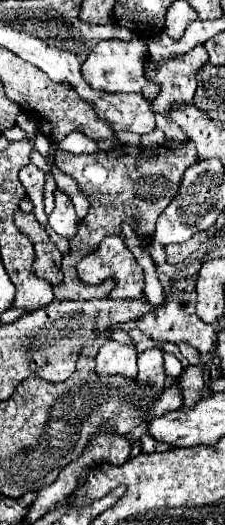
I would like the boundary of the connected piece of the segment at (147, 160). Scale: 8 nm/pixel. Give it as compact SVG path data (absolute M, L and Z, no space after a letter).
M187 141L181 149L171 149L167 145L161 145L161 147L131 147L131 145L117 145L113 147L111 151L97 151L97 153L91 153L91 155L73 155L73 153L67 153L67 151L57 151L55 155L55 163L57 167L73 177L79 185L79 189L83 191L83 195L89 199L91 203L91 209L89 209L89 215L81 221L79 225L79 231L77 231L77 237L71 239L71 253L63 257L63 281L53 287L55 291L55 299L59 301L67 301L67 299L79 299L79 301L85 301L85 299L101 299L101 297L109 297L109 291L113 291L115 287L115 279L107 279L103 281L101 285L87 285L83 283L79 277L77 277L77 263L79 259L83 259L83 255L89 255L91 251L95 251L95 247L99 247L99 243L109 237L109 235L119 235L123 237L121 233L121 225L127 223L131 225L131 229L137 233L137 237L141 241L149 241L155 233L155 221L159 217L159 213L163 213L163 209L173 201L173 197L177 195L177 189L179 189L179 183L183 179L183 173L187 167L191 167L193 163L197 163L197 151L195 151L195 145L191 141Z

